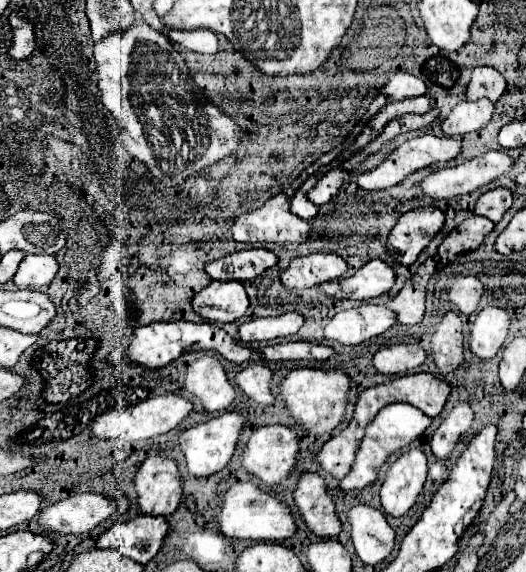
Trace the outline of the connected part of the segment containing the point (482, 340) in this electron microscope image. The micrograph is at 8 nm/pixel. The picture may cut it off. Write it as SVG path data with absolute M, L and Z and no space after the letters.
M486 306L476 314L476 322L470 332L470 350L482 360L494 358L508 336L508 328L508 312L496 306Z

